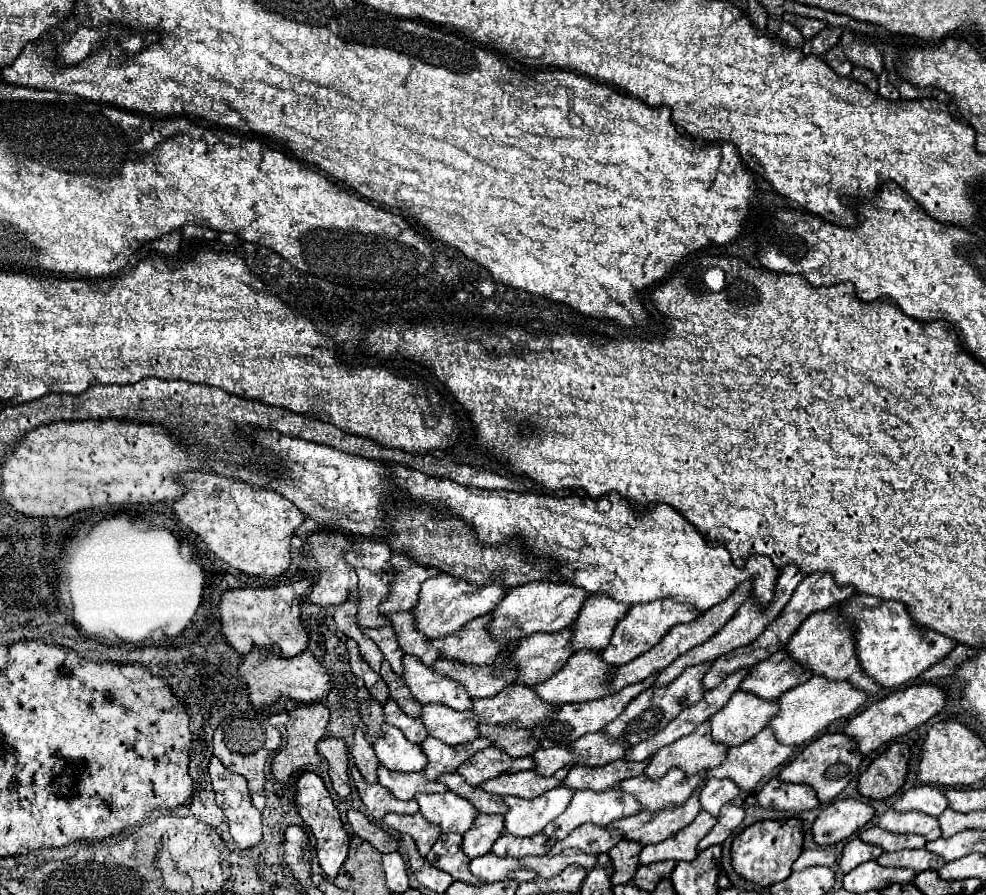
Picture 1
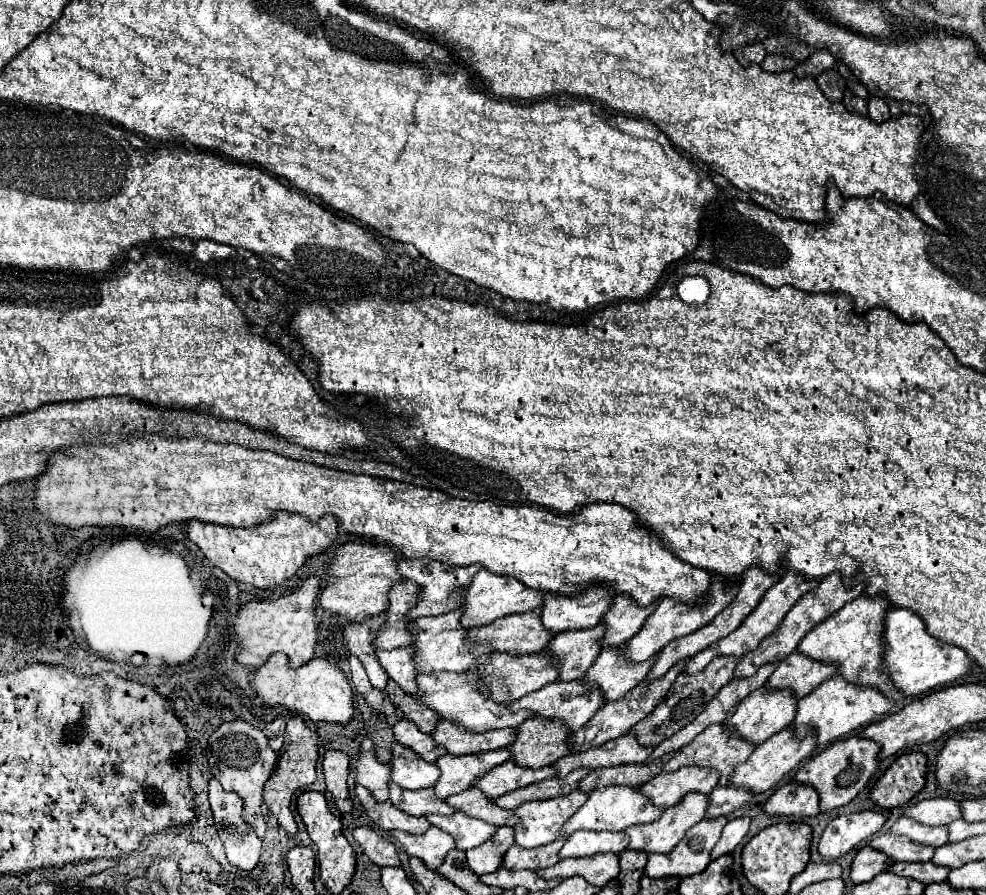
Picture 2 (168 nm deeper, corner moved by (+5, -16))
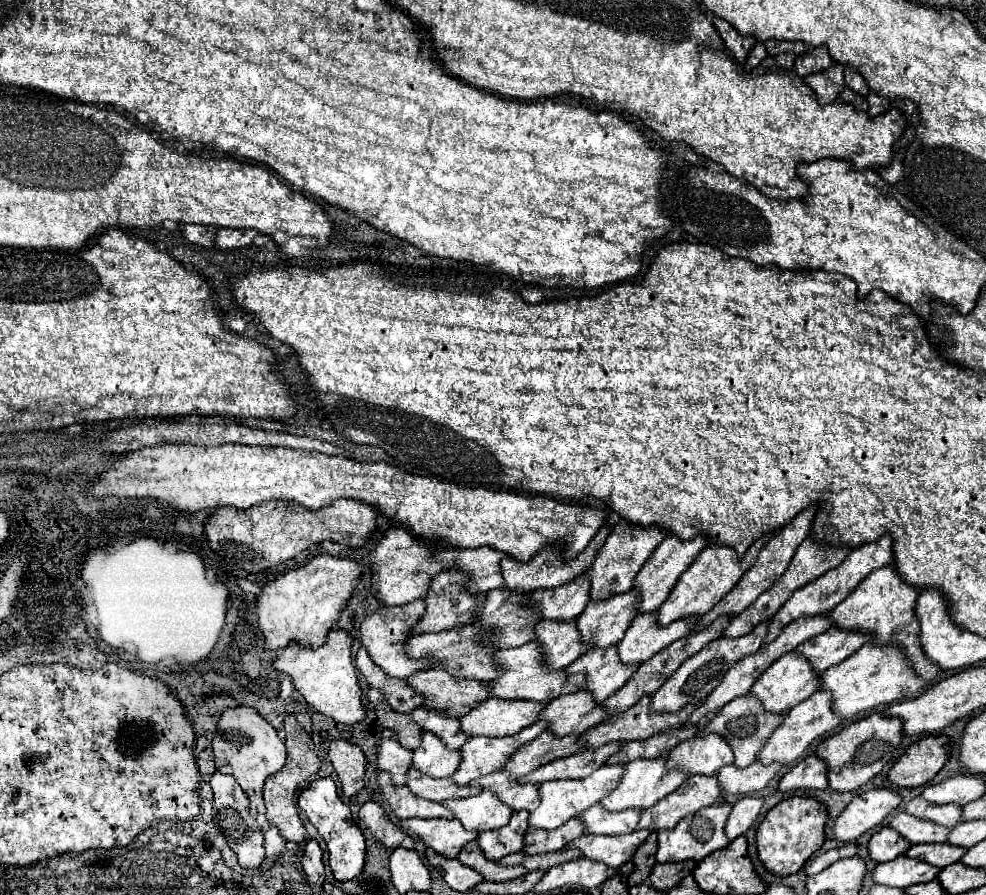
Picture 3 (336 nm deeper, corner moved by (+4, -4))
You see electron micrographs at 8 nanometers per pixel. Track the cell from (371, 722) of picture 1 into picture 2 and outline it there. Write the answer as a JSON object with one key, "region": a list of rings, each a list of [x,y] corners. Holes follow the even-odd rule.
{"region":[[[356,694],[356,708],[360,710],[362,718],[364,718],[364,726],[368,732],[368,738],[376,744],[376,756],[380,762],[390,764],[392,760],[392,744],[394,744],[394,732],[392,726],[388,724],[386,716],[376,712],[374,708],[368,708],[366,700]],[[360,706],[360,708],[358,708]]]}

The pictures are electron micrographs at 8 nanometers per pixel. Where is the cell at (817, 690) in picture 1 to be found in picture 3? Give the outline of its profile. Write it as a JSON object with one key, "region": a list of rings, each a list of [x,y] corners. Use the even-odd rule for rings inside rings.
{"region":[[[869,644],[851,654],[841,664],[825,670],[819,680],[821,680],[819,690],[831,692],[833,712],[839,718],[853,718],[859,712],[875,710],[891,702],[901,702],[913,696],[925,684],[921,678],[909,672],[909,664],[905,664],[905,656],[901,656],[897,648],[869,648]]]}

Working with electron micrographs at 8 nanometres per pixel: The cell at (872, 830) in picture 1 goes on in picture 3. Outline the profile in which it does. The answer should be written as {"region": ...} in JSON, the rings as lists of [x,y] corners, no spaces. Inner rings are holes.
{"region":[[[899,812],[887,826],[899,832],[909,844],[945,842],[949,834],[949,828],[941,828],[939,824],[933,824],[929,820],[917,820],[915,816],[909,816],[905,812]]]}

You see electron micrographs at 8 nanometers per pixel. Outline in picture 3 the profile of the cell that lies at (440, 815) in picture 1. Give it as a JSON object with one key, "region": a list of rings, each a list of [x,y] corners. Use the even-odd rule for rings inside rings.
{"region":[[[485,790],[477,796],[445,800],[441,804],[445,804],[453,812],[453,818],[457,818],[465,830],[475,830],[475,832],[485,832],[505,826],[513,812],[509,806],[501,804],[493,796],[493,792]]]}

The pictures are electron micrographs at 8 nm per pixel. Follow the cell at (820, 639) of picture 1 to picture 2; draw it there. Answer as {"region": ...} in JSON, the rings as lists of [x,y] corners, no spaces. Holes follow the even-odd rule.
{"region":[[[862,594],[854,602],[848,602],[842,610],[820,622],[804,640],[798,644],[798,652],[804,656],[812,656],[820,662],[832,662],[838,666],[838,674],[842,674],[852,684],[876,686],[882,694],[892,698],[894,702],[904,700],[896,688],[892,688],[892,680],[884,676],[884,664],[880,664],[880,652],[884,652],[884,642],[880,642],[880,632],[884,628],[884,612],[890,610],[890,602],[878,594],[868,596]]]}

